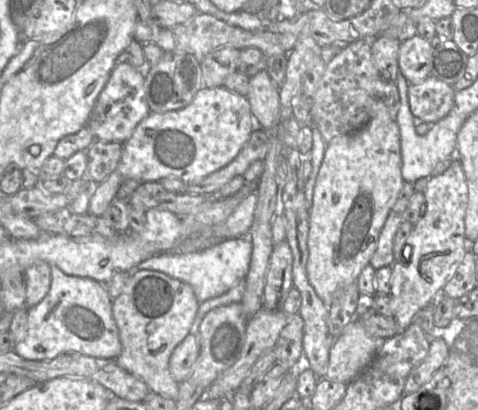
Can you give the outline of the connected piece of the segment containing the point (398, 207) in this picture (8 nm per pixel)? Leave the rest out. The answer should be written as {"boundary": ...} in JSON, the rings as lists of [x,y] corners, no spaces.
{"boundary":[[[404,182],[398,198],[391,208],[380,232],[376,251],[369,262],[369,265],[375,270],[385,266],[391,266],[395,262],[393,255],[394,236],[399,225],[403,222],[403,213],[414,193],[415,189],[413,183]]]}

